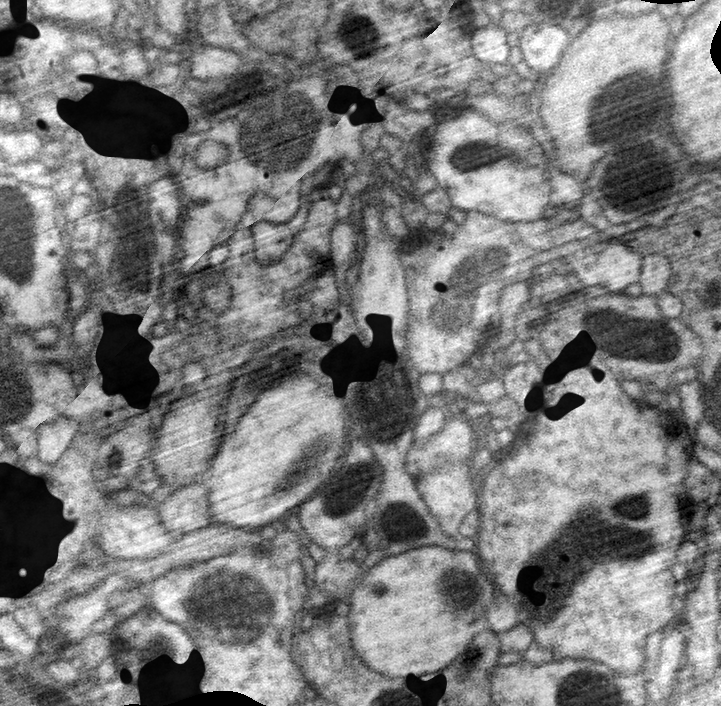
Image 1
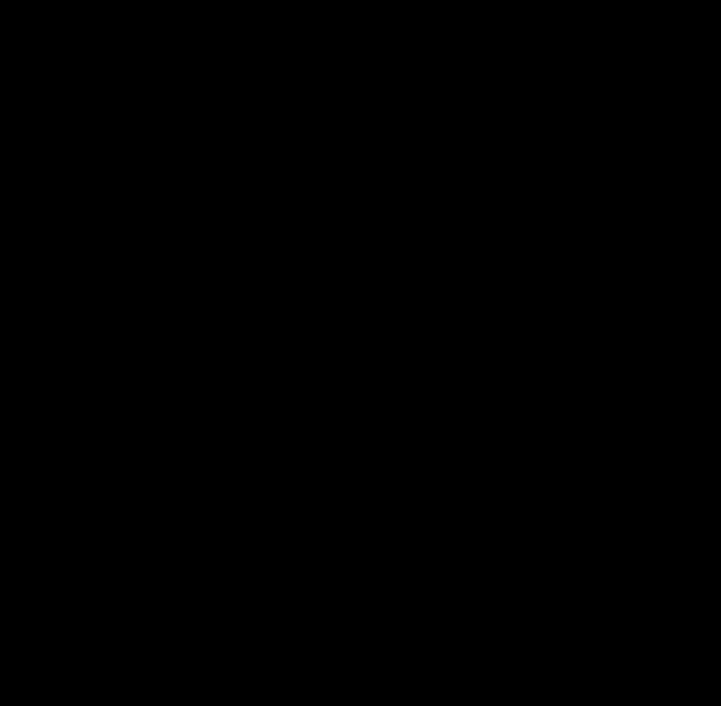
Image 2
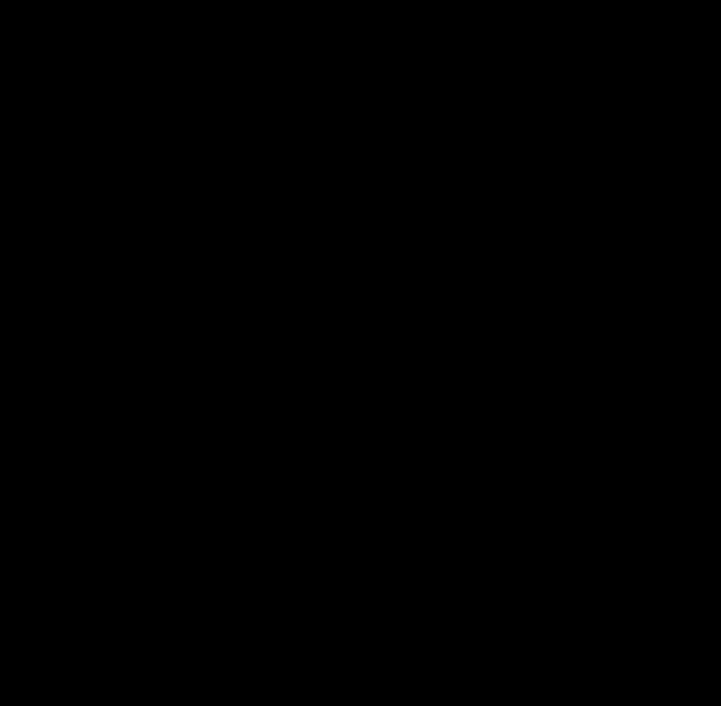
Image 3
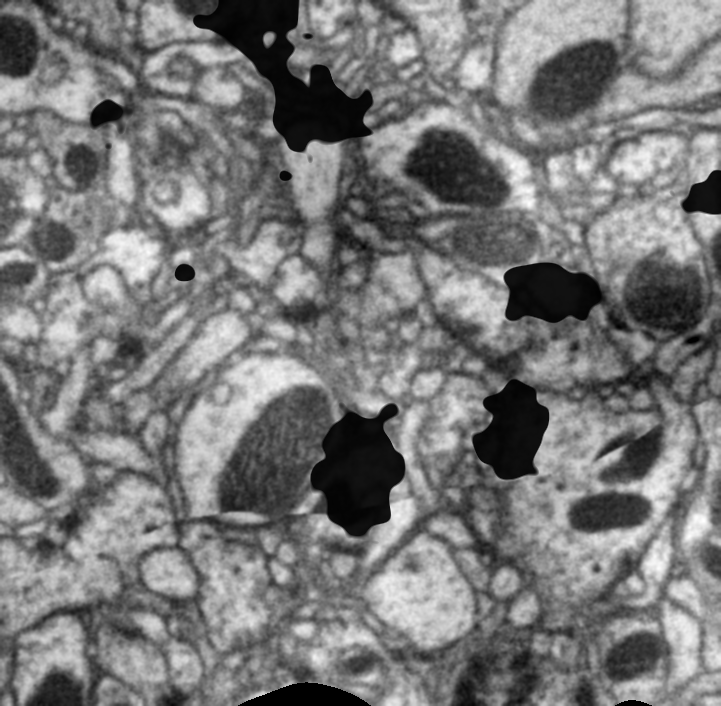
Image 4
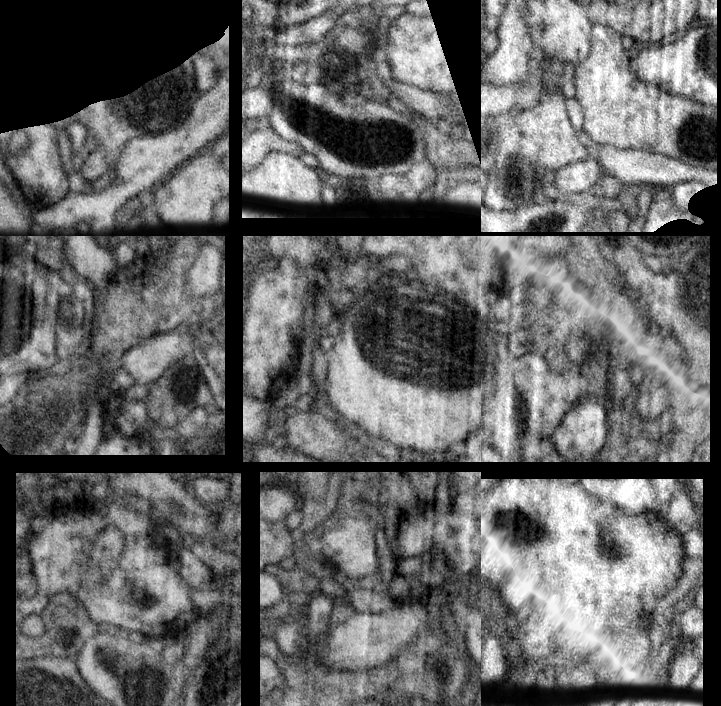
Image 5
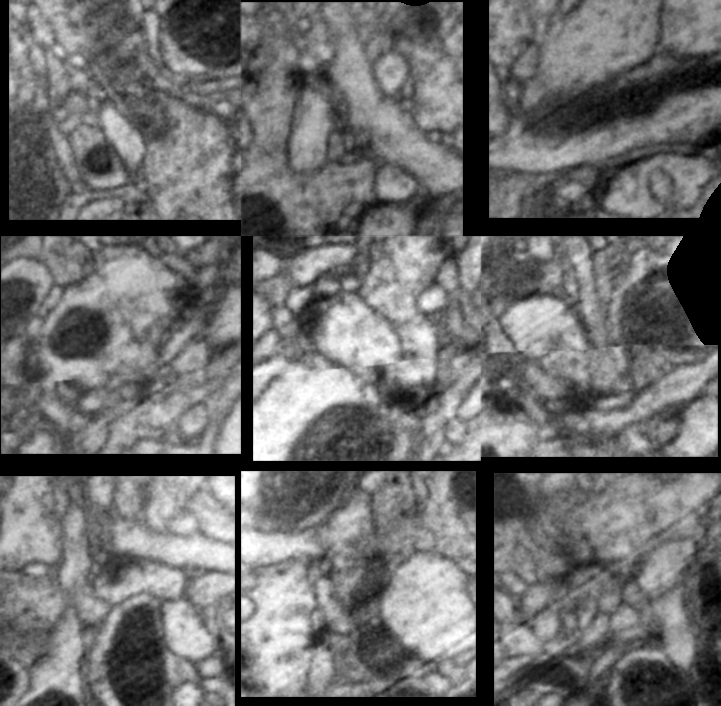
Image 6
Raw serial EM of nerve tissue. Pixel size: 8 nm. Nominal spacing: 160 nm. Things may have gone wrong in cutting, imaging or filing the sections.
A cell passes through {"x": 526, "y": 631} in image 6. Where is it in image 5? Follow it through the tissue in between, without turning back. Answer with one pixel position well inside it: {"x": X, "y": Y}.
{"x": 249, "y": 153}

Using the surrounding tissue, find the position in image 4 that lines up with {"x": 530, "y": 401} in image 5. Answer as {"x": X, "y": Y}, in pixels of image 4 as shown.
{"x": 223, "y": 539}

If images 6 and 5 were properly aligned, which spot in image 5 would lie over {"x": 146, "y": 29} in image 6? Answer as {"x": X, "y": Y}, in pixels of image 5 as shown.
{"x": 34, "y": 376}

